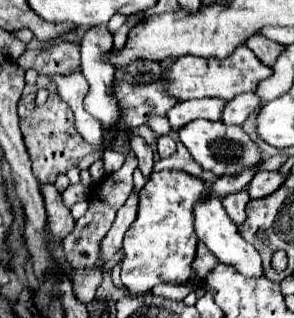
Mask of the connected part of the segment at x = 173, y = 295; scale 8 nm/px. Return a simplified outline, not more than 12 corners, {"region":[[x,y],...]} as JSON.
{"region":[[157,285],[153,293],[183,301],[191,293],[187,285]]}

